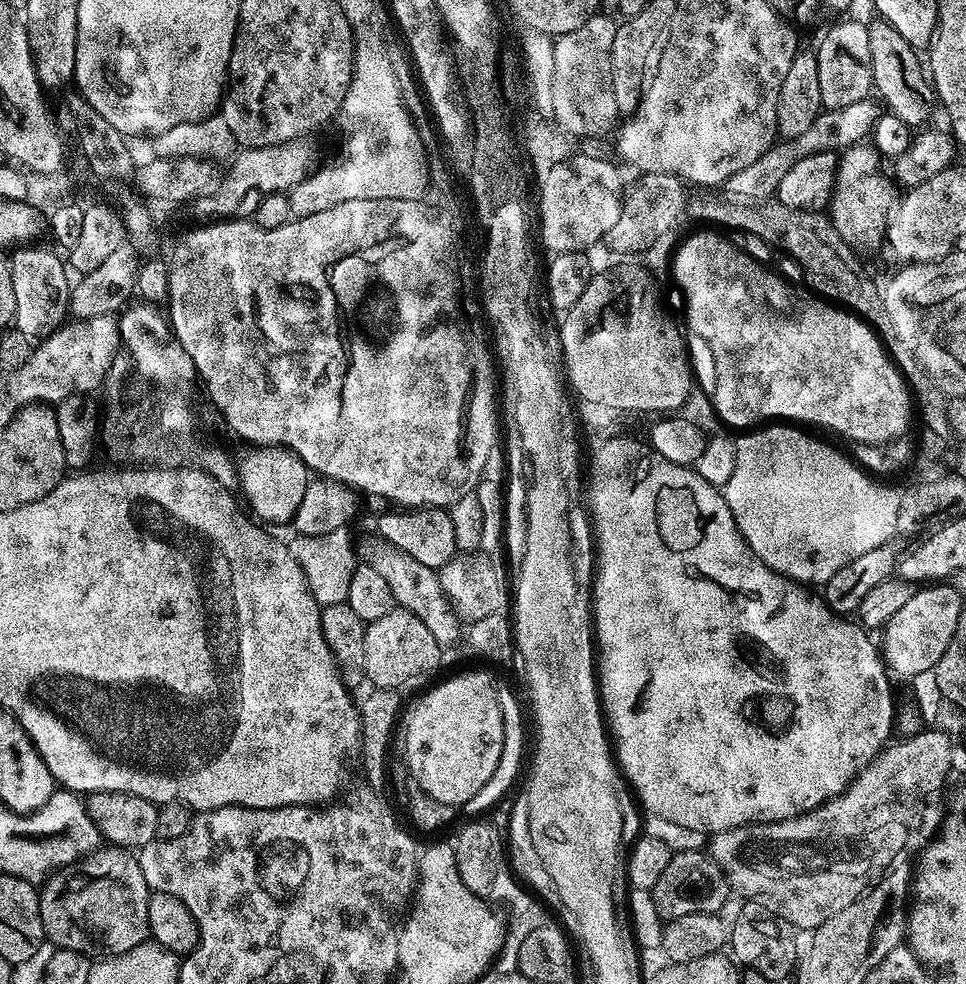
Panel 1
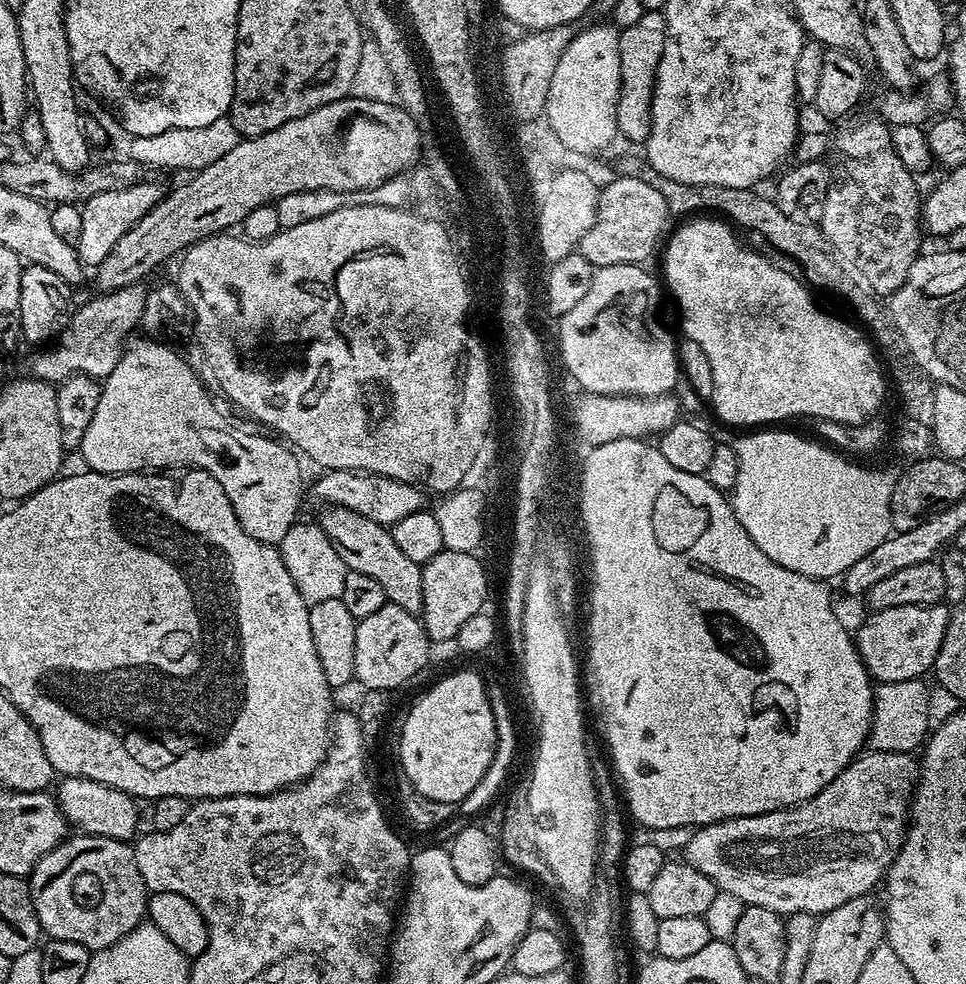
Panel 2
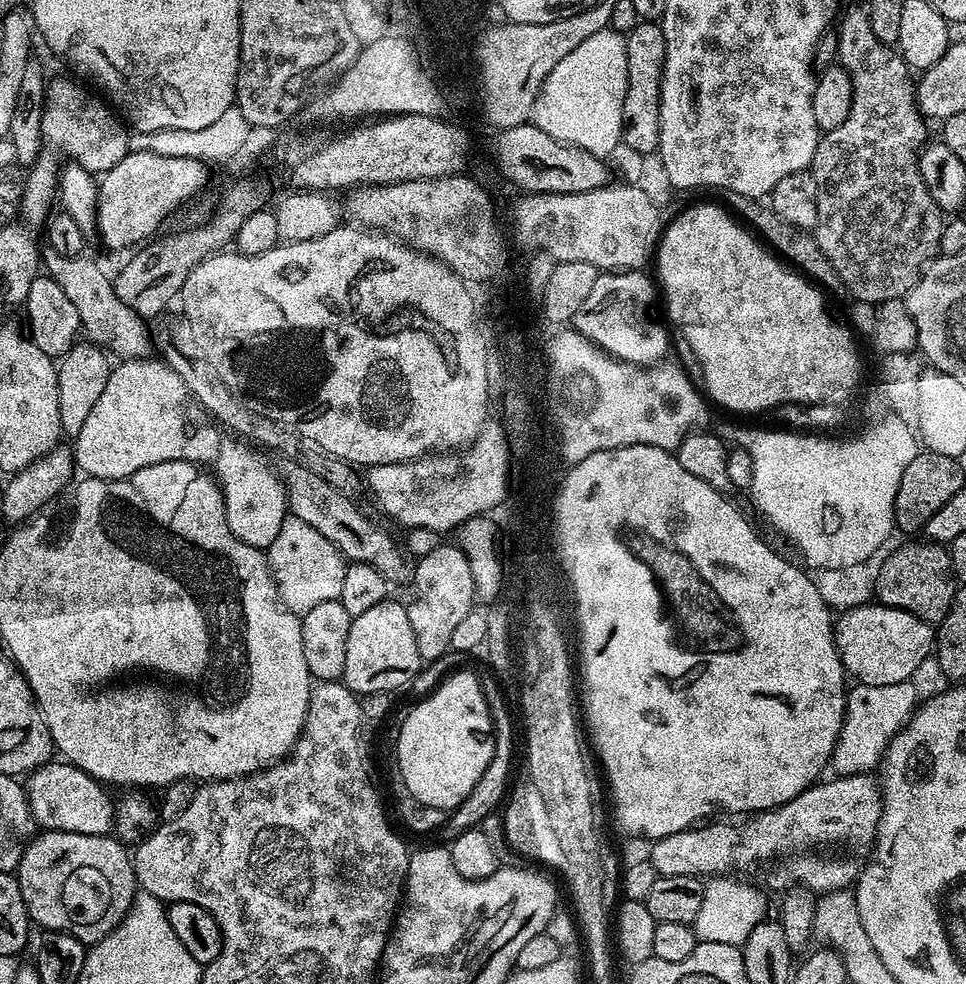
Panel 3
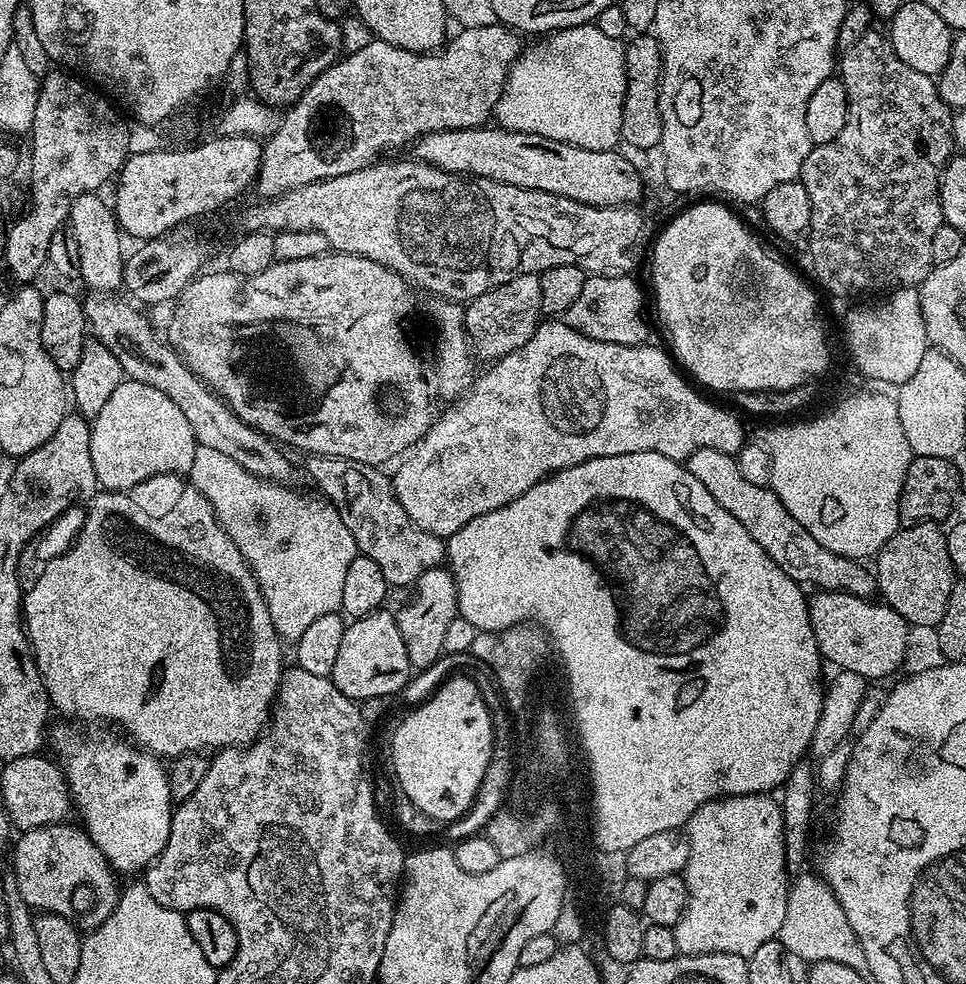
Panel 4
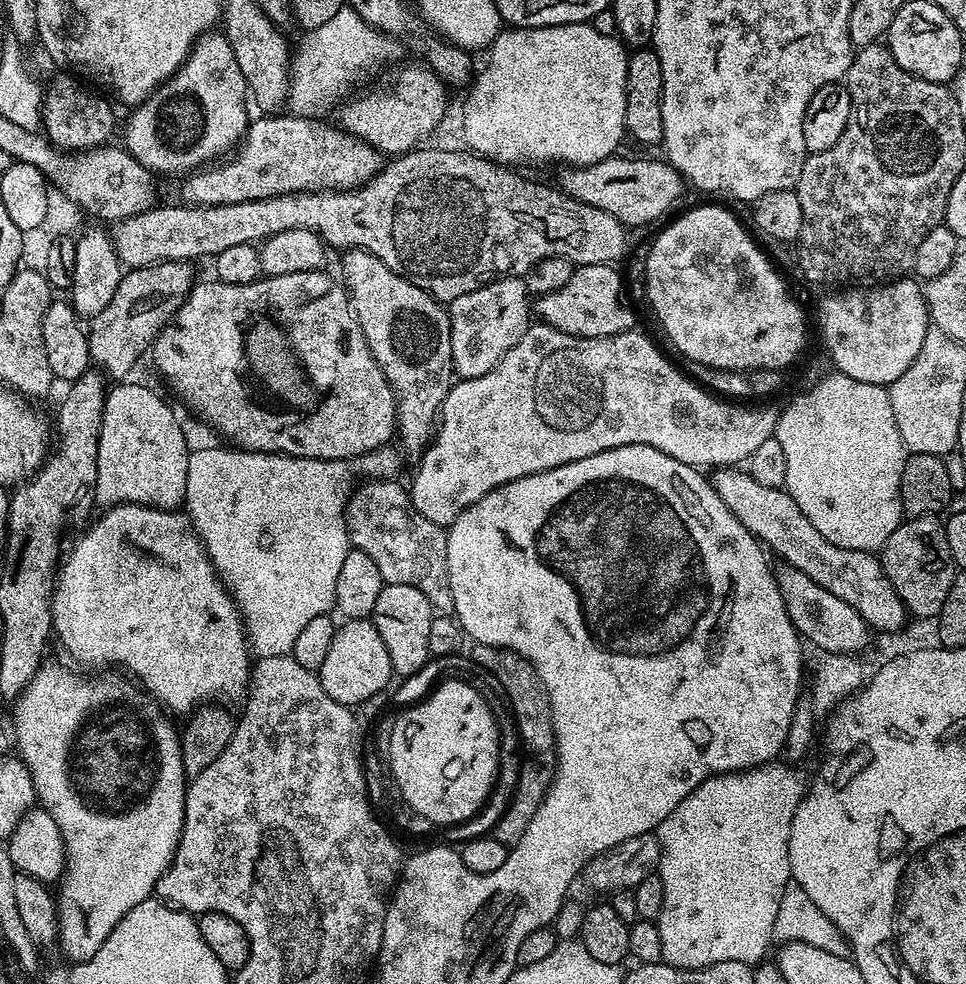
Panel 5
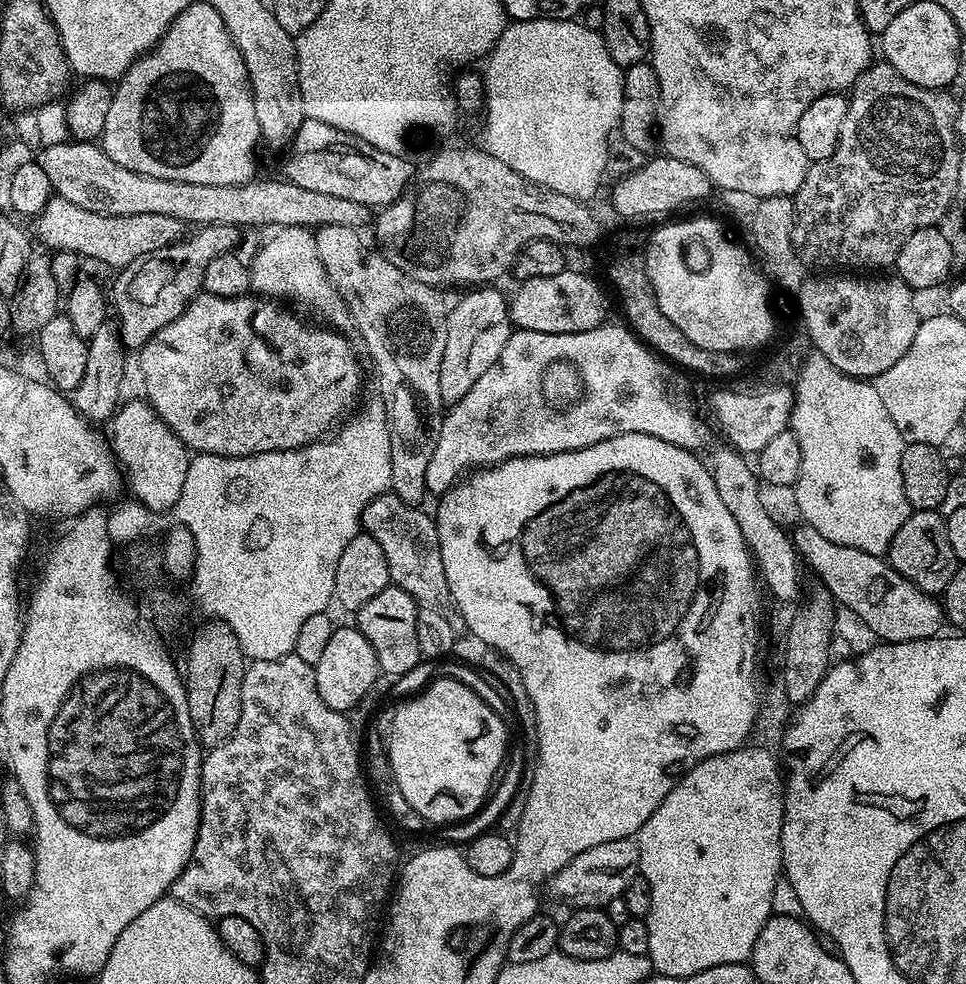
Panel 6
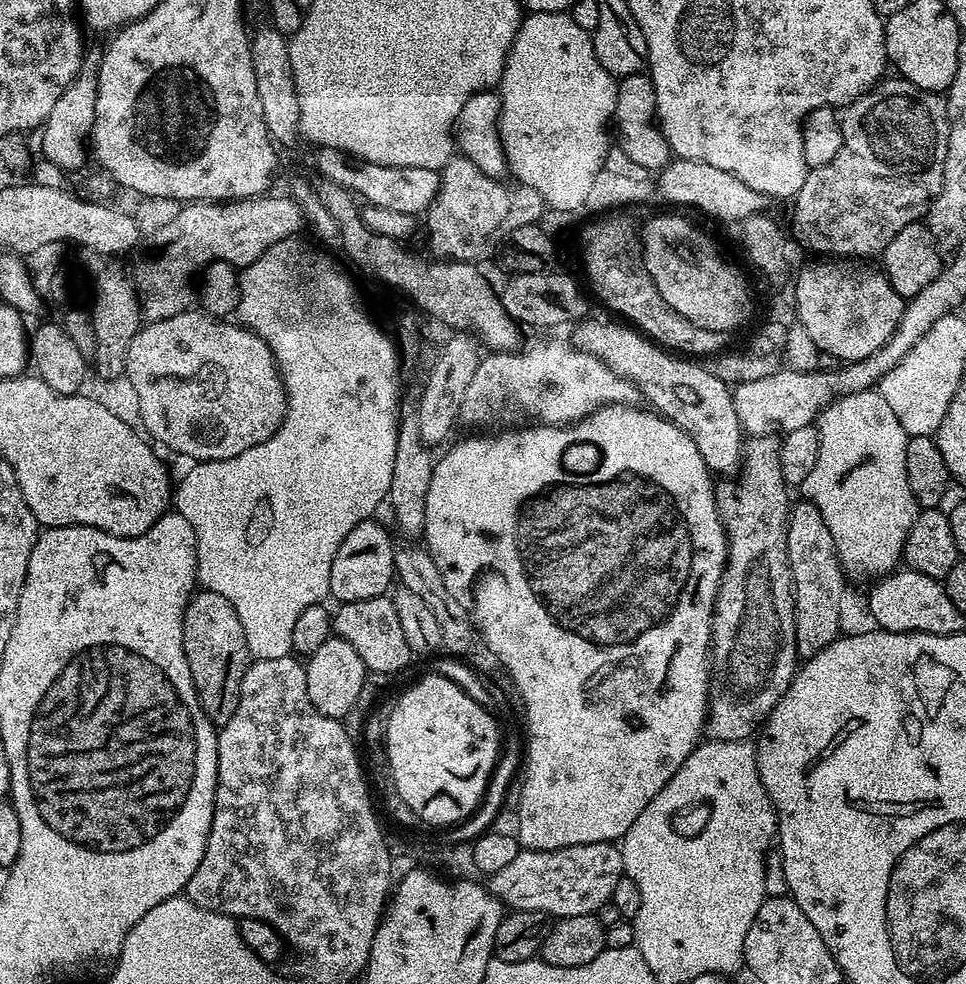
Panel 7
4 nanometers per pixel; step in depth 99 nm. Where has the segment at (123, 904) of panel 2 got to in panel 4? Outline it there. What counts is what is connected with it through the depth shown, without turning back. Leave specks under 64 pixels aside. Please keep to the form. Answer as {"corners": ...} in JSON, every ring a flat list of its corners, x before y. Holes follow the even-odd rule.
{"corners":[[61,822,59,824,47,824,31,828,28,832,20,832,20,841,11,849,12,872,16,888,20,897,26,901,29,908,37,913,53,912,62,918,71,920,81,930,91,930,102,926,106,918,114,910,116,901,120,898,121,889,116,888,117,873,112,871,111,864,107,858,94,846,94,842,88,837,83,827,72,825,72,822]]}

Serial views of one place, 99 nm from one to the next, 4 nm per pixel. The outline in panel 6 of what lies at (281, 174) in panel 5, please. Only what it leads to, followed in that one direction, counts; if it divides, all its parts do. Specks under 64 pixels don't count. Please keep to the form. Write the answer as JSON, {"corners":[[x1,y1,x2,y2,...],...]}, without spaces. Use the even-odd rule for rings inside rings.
{"corners":[[307,118,298,126,286,154,282,176,288,183,302,186,302,190,318,190,318,194,350,198,350,202,362,202,373,210,395,202,411,185,414,175,414,164,412,168,408,156,386,154,386,150,378,150,346,130]]}

